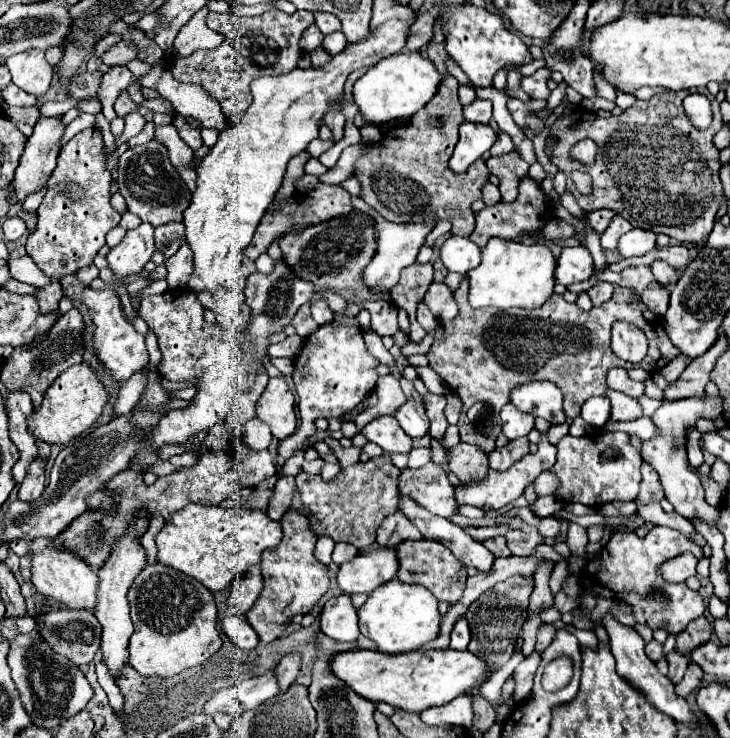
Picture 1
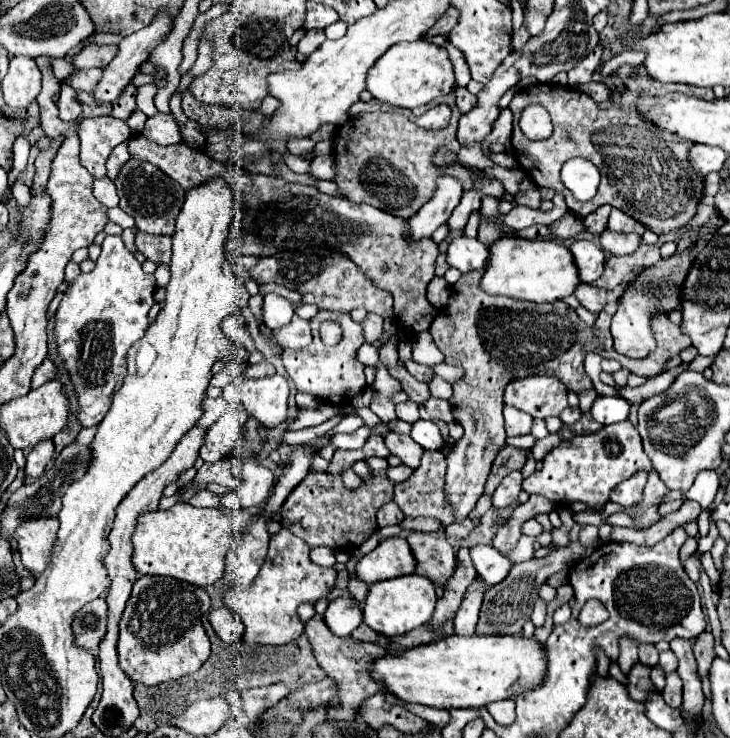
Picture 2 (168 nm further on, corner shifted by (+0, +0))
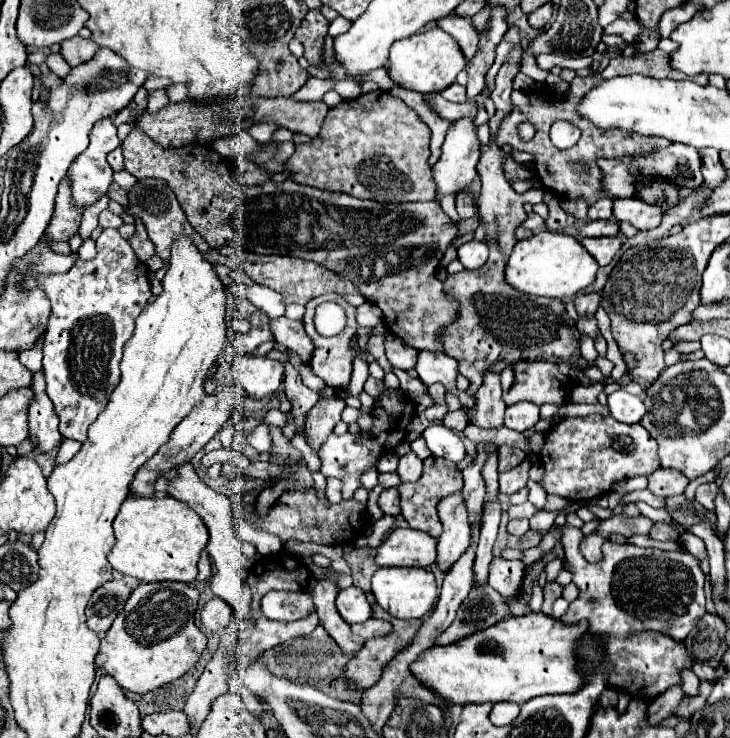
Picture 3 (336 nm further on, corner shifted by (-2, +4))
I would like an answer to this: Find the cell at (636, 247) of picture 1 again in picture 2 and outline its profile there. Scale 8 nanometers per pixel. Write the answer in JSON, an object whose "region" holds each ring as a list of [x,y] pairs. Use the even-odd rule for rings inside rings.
{"region":[[[608,229],[600,235],[600,247],[610,255],[632,255],[642,245],[642,237],[636,233],[610,233]]]}

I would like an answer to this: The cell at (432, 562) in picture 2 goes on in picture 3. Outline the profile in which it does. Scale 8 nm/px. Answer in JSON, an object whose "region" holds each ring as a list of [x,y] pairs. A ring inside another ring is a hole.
{"region":[[[428,457],[424,461],[422,477],[416,483],[402,483],[398,487],[402,517],[408,521],[408,525],[412,529],[420,529],[420,531],[430,533],[432,537],[440,537],[442,523],[438,519],[436,507],[438,507],[440,499],[444,499],[444,497],[460,491],[460,489],[462,489],[462,473],[460,473],[460,469],[452,461],[446,461],[446,459],[440,459],[440,457]]]}

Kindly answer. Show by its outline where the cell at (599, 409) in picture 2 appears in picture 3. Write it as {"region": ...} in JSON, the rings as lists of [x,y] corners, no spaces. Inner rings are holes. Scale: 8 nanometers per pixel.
{"region":[[[616,391],[608,395],[608,407],[612,417],[620,423],[640,423],[646,411],[642,399],[626,391]]]}

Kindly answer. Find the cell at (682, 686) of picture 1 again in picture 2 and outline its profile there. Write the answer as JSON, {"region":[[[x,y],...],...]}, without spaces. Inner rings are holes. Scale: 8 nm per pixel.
{"region":[[[700,633],[698,639],[696,639],[696,645],[694,645],[694,657],[696,657],[696,663],[698,663],[698,675],[700,679],[708,675],[708,669],[712,665],[712,659],[714,659],[714,637],[712,633]]]}

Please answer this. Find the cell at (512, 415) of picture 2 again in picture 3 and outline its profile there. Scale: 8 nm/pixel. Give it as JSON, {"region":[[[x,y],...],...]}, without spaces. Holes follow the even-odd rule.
{"region":[[[520,401],[512,407],[506,407],[504,425],[514,431],[526,431],[526,429],[534,427],[538,423],[538,419],[540,419],[540,407],[528,403],[528,401]]]}

